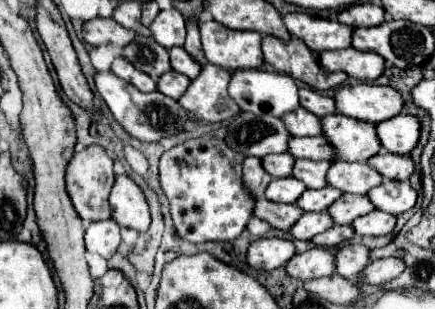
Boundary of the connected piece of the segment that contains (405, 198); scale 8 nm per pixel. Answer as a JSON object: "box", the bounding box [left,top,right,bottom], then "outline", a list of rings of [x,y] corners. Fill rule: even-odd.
{"box":[368,180,418,216],"outline":[[[388,180],[382,186],[376,186],[368,192],[368,198],[372,204],[384,212],[390,212],[394,216],[408,212],[418,198],[418,192],[410,186],[410,182],[400,180]]]}

